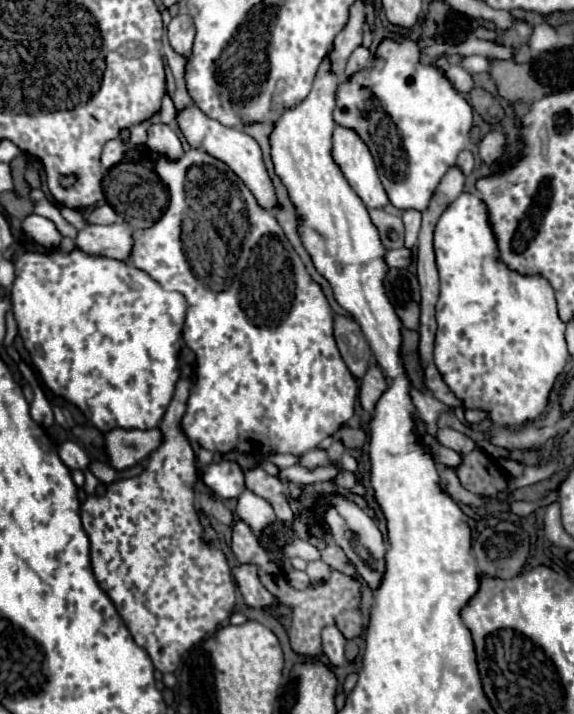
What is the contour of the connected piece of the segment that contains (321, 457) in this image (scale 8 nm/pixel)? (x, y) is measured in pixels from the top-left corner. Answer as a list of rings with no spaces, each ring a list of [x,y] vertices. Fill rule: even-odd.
[[[313,448],[305,454],[299,456],[299,462],[301,466],[309,468],[309,470],[315,470],[317,466],[337,466],[337,462],[331,462],[329,456],[327,456],[327,450],[321,450],[321,448]]]

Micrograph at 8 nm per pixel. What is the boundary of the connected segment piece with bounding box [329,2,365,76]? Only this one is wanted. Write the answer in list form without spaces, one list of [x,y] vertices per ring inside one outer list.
[[[355,2],[355,4],[351,6],[349,24],[347,24],[345,30],[335,38],[333,48],[331,48],[329,62],[331,62],[331,72],[333,72],[333,74],[343,76],[343,70],[345,70],[345,64],[347,64],[351,52],[361,46],[363,26],[365,26],[365,6],[363,6],[361,2]]]

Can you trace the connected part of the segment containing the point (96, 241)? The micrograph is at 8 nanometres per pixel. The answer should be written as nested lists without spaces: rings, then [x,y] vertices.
[[[127,222],[109,226],[87,226],[77,236],[77,246],[87,254],[99,254],[115,260],[127,260],[133,248],[133,228]]]

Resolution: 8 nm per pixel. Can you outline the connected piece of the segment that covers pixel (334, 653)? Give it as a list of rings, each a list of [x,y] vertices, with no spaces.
[[[327,626],[321,636],[323,636],[323,650],[325,650],[327,658],[329,658],[329,664],[331,664],[333,668],[343,666],[343,664],[345,664],[345,656],[343,656],[345,638],[343,638],[343,634],[339,632],[339,628],[337,628],[337,626]]]

